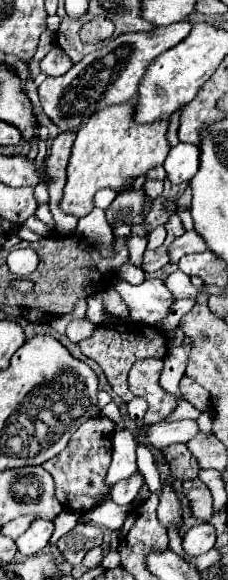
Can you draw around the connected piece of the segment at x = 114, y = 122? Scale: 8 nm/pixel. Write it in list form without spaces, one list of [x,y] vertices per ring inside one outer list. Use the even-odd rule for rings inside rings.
[[[125,101],[121,105],[111,105],[93,113],[77,131],[73,151],[67,165],[67,185],[61,199],[61,209],[65,213],[85,217],[93,211],[93,195],[99,189],[111,187],[115,191],[123,189],[129,179],[145,175],[151,167],[163,165],[171,145],[167,141],[169,123],[147,123],[137,125],[135,119],[135,101]]]

